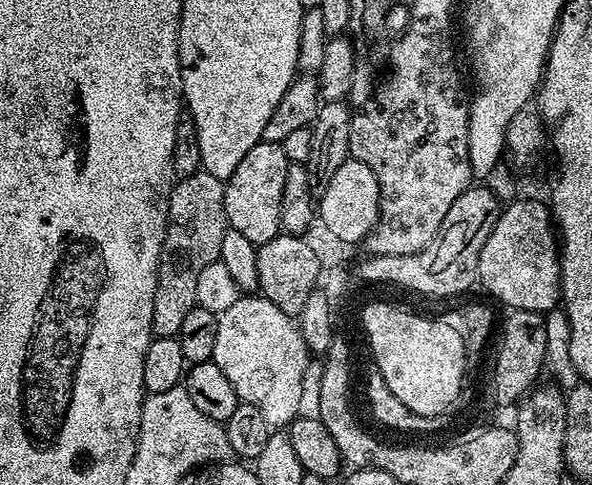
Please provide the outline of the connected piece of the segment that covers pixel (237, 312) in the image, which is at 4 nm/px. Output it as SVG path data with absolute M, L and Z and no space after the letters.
M240 295L229 311L218 314L217 344L211 360L225 371L240 402L257 407L272 427L286 427L298 417L301 383L309 350L292 314L262 295Z

